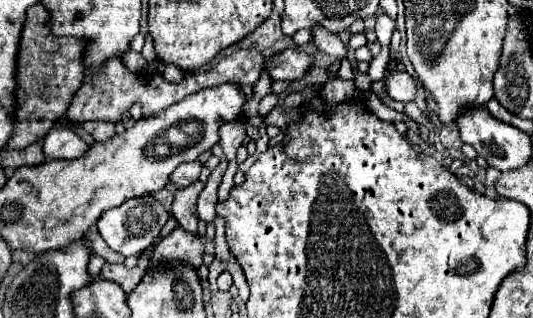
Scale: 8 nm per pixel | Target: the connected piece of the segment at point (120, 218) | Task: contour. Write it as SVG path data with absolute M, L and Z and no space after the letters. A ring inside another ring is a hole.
M140 196L126 200L122 206L106 210L98 220L98 232L104 238L104 242L118 254L136 256L138 252L142 252L152 244L152 240L160 234L162 226L166 224L166 220L168 220L168 212L156 198Z

